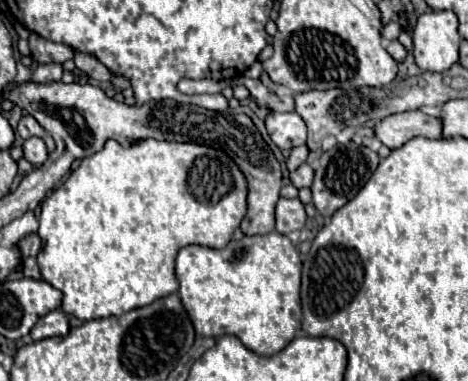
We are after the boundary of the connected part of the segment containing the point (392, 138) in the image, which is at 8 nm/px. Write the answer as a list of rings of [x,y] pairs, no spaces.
[[[407,111],[385,117],[375,125],[377,137],[389,149],[399,149],[413,137],[427,137],[427,139],[443,139],[443,123],[439,117],[425,115],[421,111]]]

